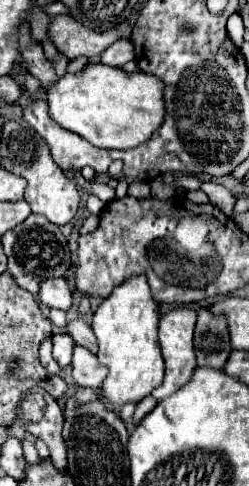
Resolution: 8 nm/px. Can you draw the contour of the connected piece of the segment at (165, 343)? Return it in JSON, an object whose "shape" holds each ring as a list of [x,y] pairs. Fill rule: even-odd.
{"shape":[[[175,308],[175,310],[167,312],[159,322],[159,344],[161,344],[163,358],[165,358],[165,378],[163,378],[161,386],[157,386],[157,390],[153,390],[153,396],[157,400],[167,398],[175,390],[183,388],[191,380],[191,376],[193,376],[193,372],[197,368],[195,350],[193,350],[195,316],[197,316],[197,312],[191,310],[191,308]]]}

